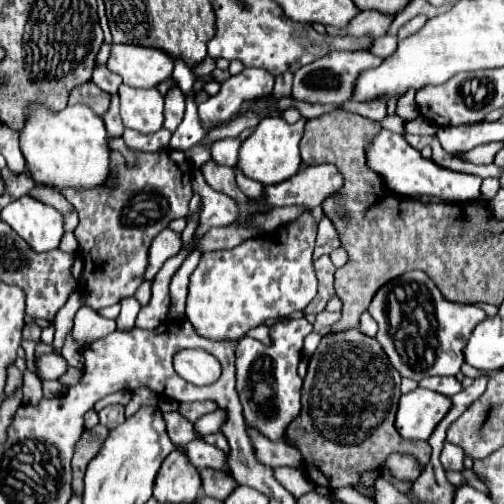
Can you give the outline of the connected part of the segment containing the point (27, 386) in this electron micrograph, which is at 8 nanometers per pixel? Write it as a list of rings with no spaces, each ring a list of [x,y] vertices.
[[[27,369],[23,375],[23,403],[36,406],[42,397],[42,381]]]

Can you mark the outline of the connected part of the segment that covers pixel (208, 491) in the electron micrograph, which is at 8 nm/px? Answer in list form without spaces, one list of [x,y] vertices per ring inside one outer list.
[[[204,468],[204,470],[200,470],[200,476],[202,476],[202,494],[204,496],[224,500],[236,488],[236,480],[228,472]]]

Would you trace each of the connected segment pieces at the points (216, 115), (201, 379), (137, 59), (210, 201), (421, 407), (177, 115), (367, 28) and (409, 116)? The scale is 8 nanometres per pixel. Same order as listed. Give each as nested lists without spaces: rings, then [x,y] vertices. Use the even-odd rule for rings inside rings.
[[[244,68],[240,74],[230,76],[218,94],[210,96],[198,106],[202,126],[210,130],[214,124],[232,118],[244,100],[258,98],[260,94],[270,94],[274,88],[274,76],[262,68]]]
[[[180,350],[174,356],[176,372],[194,386],[208,386],[220,376],[222,366],[220,362],[206,350]]]
[[[112,44],[106,66],[120,74],[128,86],[154,88],[172,76],[174,58],[158,48]]]
[[[202,176],[192,180],[192,190],[202,200],[202,214],[200,214],[200,226],[198,226],[198,230],[202,234],[206,230],[214,228],[214,226],[228,226],[228,224],[238,220],[240,204],[234,198],[230,198],[230,196],[226,196],[222,192],[212,190],[204,182]]]
[[[416,388],[400,396],[394,426],[406,440],[428,440],[448,410],[450,398],[432,390]]]
[[[172,86],[166,94],[166,106],[164,106],[164,128],[168,128],[170,132],[174,132],[178,128],[178,124],[184,118],[184,94],[178,86]]]
[[[364,10],[358,12],[358,16],[354,20],[350,20],[350,26],[344,26],[342,30],[338,30],[336,26],[326,26],[326,32],[330,36],[354,36],[354,38],[378,38],[384,36],[390,22],[394,18],[386,16],[386,14],[378,14],[376,10]]]
[[[410,88],[397,102],[396,115],[400,116],[404,121],[413,120],[419,115],[415,94],[416,91]]]

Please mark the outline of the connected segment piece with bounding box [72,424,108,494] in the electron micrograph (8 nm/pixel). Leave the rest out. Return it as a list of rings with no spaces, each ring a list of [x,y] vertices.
[[[102,424],[94,426],[92,430],[84,430],[84,434],[80,436],[80,442],[76,442],[74,448],[74,458],[72,458],[72,488],[82,494],[84,488],[84,470],[88,466],[88,462],[98,454],[98,450],[102,448],[102,440],[106,440],[108,436],[108,428],[104,428]]]

